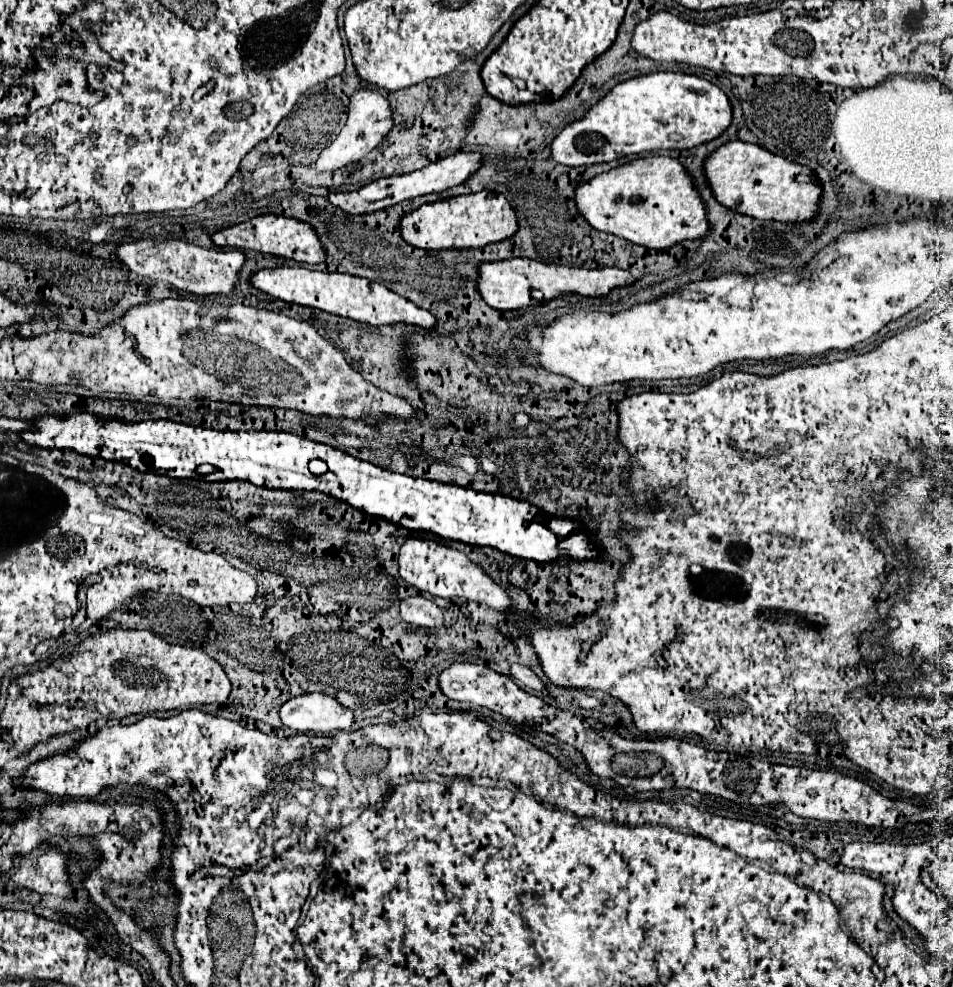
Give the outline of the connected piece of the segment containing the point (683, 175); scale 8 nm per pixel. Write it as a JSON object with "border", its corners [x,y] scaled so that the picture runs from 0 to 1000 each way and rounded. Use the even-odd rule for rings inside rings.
{"border":[[[701,158],[669,160],[625,178],[607,190],[604,207],[609,217],[625,233],[688,253],[701,253],[711,245],[739,241],[745,233],[741,207],[728,188],[728,180],[711,162]]]}

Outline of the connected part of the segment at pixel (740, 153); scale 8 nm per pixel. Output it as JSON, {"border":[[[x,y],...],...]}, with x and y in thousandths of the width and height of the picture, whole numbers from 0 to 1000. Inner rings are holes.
{"border":[[[768,142],[747,154],[739,166],[743,184],[756,207],[797,223],[852,225],[860,217],[863,188],[848,168],[810,156],[795,146]]]}

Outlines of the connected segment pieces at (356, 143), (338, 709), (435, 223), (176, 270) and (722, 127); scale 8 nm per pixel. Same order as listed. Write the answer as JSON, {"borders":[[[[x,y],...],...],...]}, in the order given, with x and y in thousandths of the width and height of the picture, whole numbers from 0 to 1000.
{"borders":[[[[387,90],[375,92],[367,100],[364,116],[363,126],[361,126],[359,134],[355,136],[355,140],[346,148],[342,148],[338,152],[338,156],[334,158],[332,168],[329,168],[334,174],[350,174],[350,172],[361,170],[365,166],[378,164],[386,154],[390,154],[395,148],[399,148],[403,138],[413,128],[409,103],[396,92]]],[[[317,703],[296,713],[294,729],[311,742],[357,742],[371,732],[369,719],[344,703]]],[[[506,193],[502,197],[489,197],[489,199],[476,199],[470,203],[462,203],[462,205],[453,205],[453,207],[445,207],[443,211],[434,213],[432,217],[426,217],[420,225],[420,235],[422,241],[428,243],[428,247],[437,249],[437,251],[445,251],[445,253],[474,253],[474,251],[508,251],[510,247],[518,247],[518,245],[527,245],[531,241],[537,241],[544,233],[544,223],[541,223],[541,215],[537,213],[537,209],[533,207],[531,199],[523,197],[523,195],[512,195]]],[[[143,243],[136,247],[128,247],[124,251],[124,261],[145,280],[176,286],[183,292],[206,300],[243,298],[250,288],[250,278],[258,265],[258,257],[252,253],[227,253],[227,251],[216,253],[191,243],[172,243],[172,245]]],[[[686,73],[667,77],[644,87],[625,107],[621,107],[611,122],[594,128],[579,144],[579,160],[594,168],[617,168],[627,164],[642,164],[655,158],[684,154],[684,152],[722,152],[758,138],[768,124],[768,105],[758,89],[751,85],[714,73]]]]}

